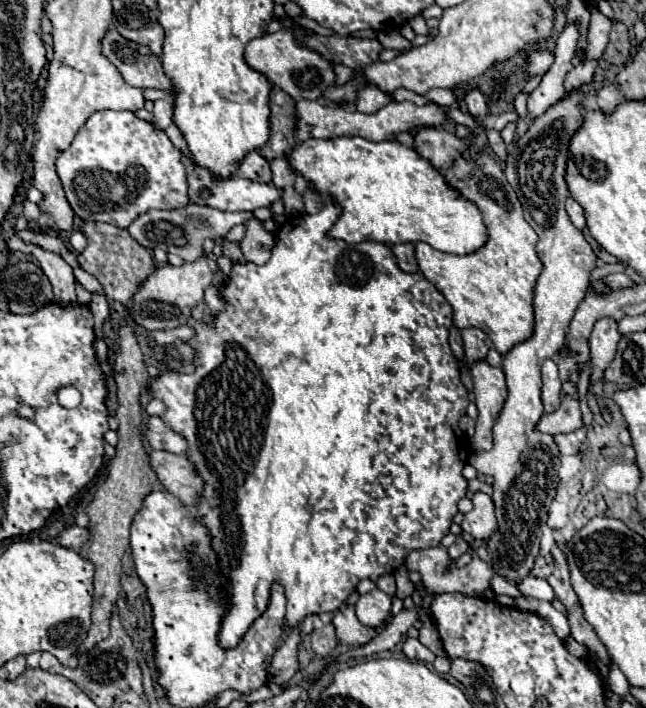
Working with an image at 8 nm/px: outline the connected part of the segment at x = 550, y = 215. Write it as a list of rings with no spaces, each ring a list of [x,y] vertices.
[[[567,91],[563,99],[533,119],[529,131],[507,149],[505,177],[517,193],[527,223],[537,231],[537,253],[543,261],[543,273],[535,287],[535,333],[531,339],[515,345],[503,359],[507,375],[507,399],[493,425],[493,449],[475,451],[469,463],[483,475],[493,475],[493,503],[499,529],[487,541],[487,553],[493,557],[493,571],[509,583],[519,583],[529,575],[539,553],[539,541],[547,521],[547,509],[557,493],[559,449],[551,435],[535,429],[543,415],[541,403],[541,363],[565,343],[569,321],[589,291],[595,253],[583,233],[571,223],[565,211],[569,189],[565,183],[565,163],[571,137],[583,123],[583,91]]]

